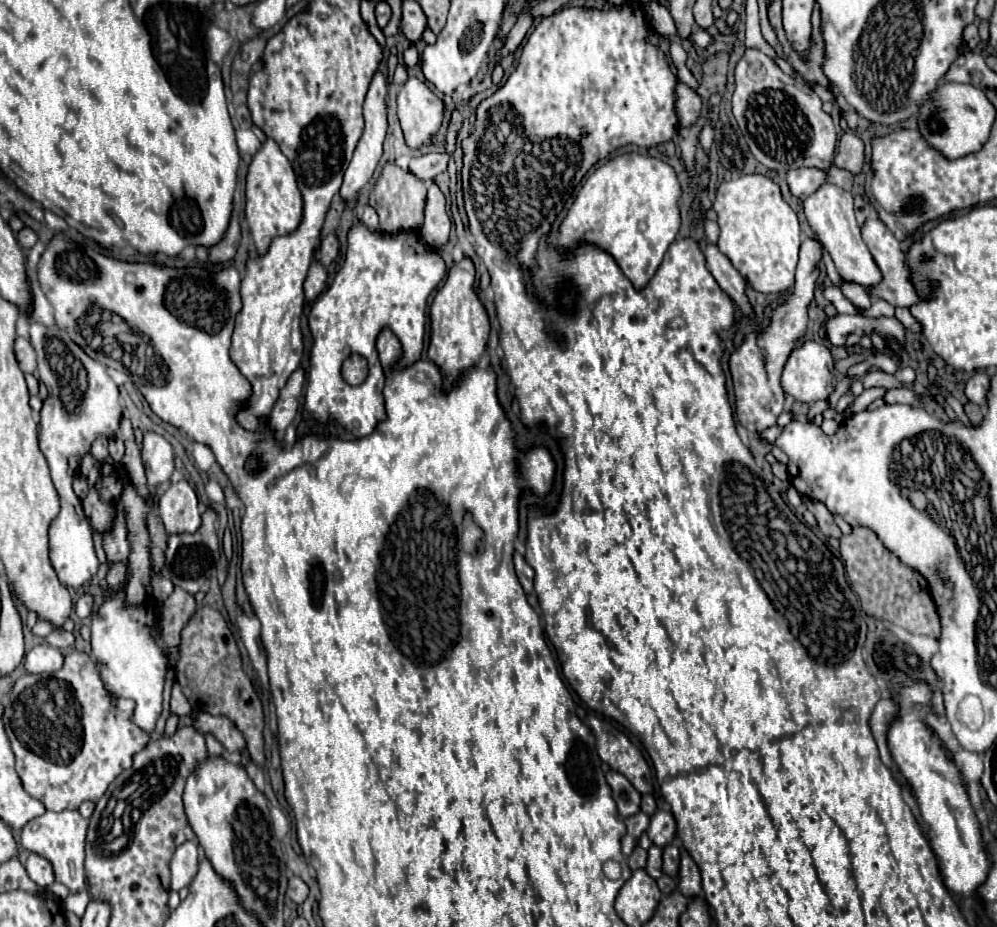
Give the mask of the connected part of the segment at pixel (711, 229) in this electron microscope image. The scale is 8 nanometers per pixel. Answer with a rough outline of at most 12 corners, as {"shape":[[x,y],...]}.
{"shape":[[704,215],[704,233],[709,243],[716,244],[719,226]]}

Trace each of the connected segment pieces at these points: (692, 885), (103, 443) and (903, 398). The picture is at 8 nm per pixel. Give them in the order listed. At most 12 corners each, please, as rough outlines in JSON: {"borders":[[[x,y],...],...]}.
{"borders":[[[681,847],[679,889],[701,895],[701,875],[693,857]],[[99,437],[91,455],[101,463],[109,457],[107,437]],[[889,389],[885,403],[917,405],[917,397],[911,389]]]}

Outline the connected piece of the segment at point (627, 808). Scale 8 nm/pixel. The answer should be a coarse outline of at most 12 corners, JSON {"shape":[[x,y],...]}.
{"shape":[[617,771],[607,773],[621,817],[635,815],[641,793]]}

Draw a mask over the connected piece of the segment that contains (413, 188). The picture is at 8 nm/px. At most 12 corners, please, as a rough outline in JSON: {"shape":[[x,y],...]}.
{"shape":[[387,163],[369,205],[381,231],[419,231],[427,185]]}

